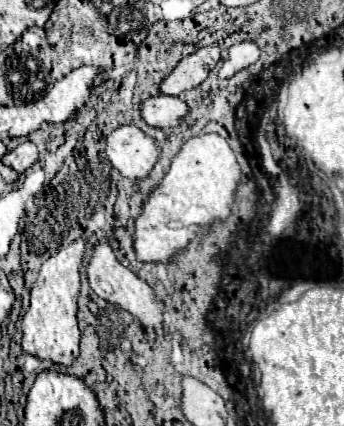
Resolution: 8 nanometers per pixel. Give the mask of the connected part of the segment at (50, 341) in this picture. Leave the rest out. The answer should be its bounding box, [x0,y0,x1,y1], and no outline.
[22,238,86,366]

